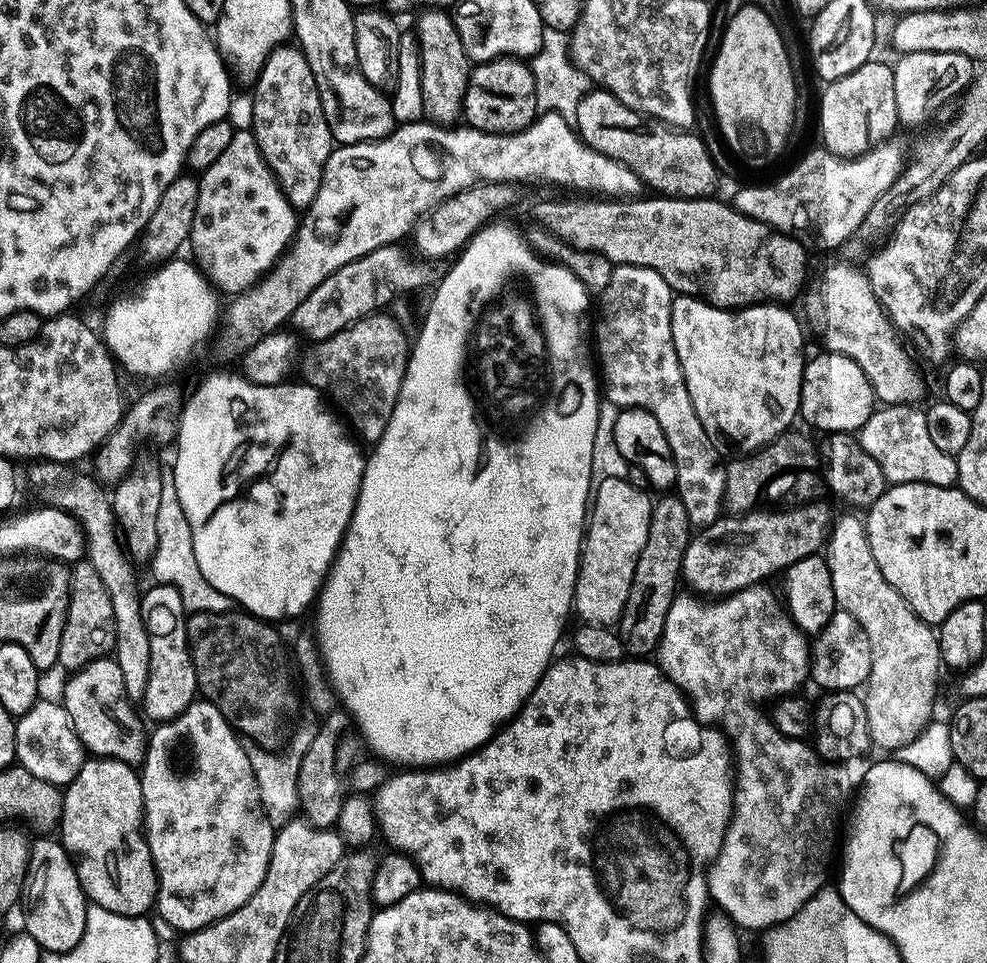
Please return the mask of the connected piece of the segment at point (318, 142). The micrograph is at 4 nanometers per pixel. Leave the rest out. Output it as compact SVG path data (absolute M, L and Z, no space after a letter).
M285 42L272 50L255 80L256 97L252 100L250 130L256 135L264 160L276 175L284 197L291 202L293 208L307 210L318 194L318 186L322 186L322 174L326 170L326 162L334 147L330 126L322 110L322 98L318 94L318 82L314 78L314 70L310 70L310 62L306 62L306 54L302 49Z

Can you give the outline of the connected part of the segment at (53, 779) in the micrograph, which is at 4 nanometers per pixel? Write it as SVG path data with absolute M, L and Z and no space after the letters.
M47 698L37 700L34 707L26 710L16 720L16 759L21 768L30 770L34 778L42 778L42 782L50 782L57 786L67 786L78 774L86 759L84 743L78 738L74 726L70 722L70 714L63 703Z

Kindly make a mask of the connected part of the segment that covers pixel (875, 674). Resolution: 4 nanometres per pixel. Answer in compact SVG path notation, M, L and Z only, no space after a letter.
M848 515L852 516L840 516L837 520L835 517L826 541L826 559L830 578L834 582L834 598L837 609L854 614L862 630L866 630L866 638L870 638L872 666L862 696L866 706L866 722L870 722L870 738L877 749L897 750L929 727L928 719L932 716L932 702L936 696L936 679L942 673L940 642L933 625L918 618L914 610L906 606L902 594L898 594L898 590L894 590L894 586L882 578L882 570L878 570L878 562L874 562L874 554L870 554L865 521L856 517L859 515Z

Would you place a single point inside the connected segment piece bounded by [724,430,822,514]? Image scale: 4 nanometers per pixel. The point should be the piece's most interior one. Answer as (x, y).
(746, 478)

